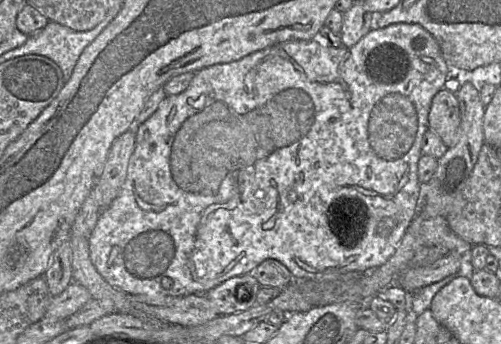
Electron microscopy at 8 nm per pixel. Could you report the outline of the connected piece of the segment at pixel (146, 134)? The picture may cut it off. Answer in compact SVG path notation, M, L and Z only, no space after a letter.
M395 23L384 28L372 28L362 39L351 47L332 48L321 43L317 38L311 40L295 40L270 46L251 53L240 60L224 64L215 64L195 72L189 86L180 94L166 96L157 110L143 123L135 127L136 141L133 154L128 164L127 177L112 203L100 210L97 223L89 239L89 256L92 264L102 278L112 287L133 295L186 296L204 294L222 282L240 275L252 274L254 269L267 259L274 259L284 264L291 272L294 280L321 279L329 274L350 271L371 272L383 265L394 254L408 226L423 205L422 183L418 179L418 161L422 156L422 139L429 128L428 115L435 94L444 88L451 73L451 68L442 55L437 40L425 28L415 23Z

